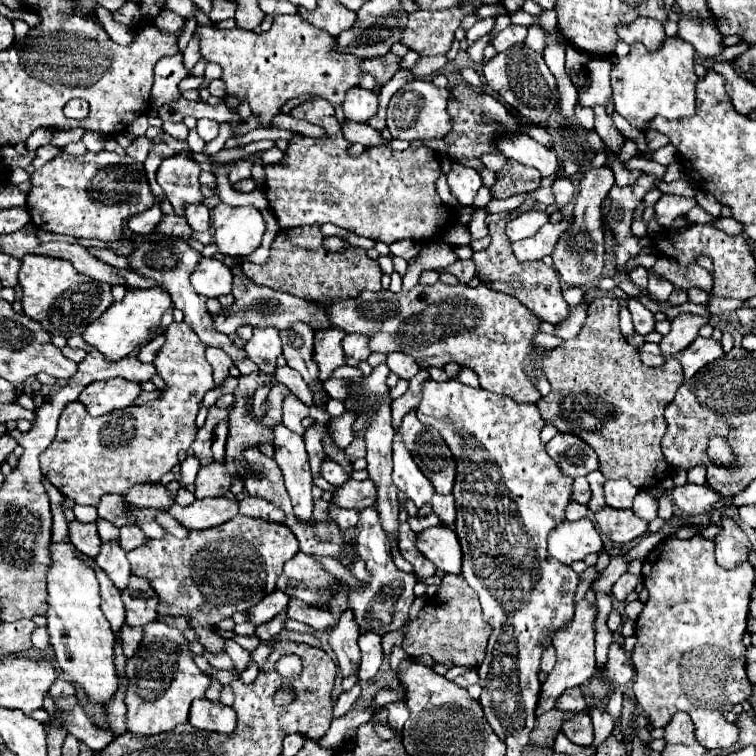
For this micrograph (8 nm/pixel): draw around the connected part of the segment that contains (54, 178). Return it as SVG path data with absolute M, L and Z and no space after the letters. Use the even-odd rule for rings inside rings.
M107 150L99 154L87 152L85 156L63 152L35 170L31 174L31 184L27 208L33 226L75 238L95 238L113 244L121 238L123 220L153 206L153 196L143 170L125 168L121 156Z

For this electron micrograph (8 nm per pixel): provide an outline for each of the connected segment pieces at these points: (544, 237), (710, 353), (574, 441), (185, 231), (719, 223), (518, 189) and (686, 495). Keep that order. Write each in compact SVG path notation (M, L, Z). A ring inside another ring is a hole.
M571 218L569 220L561 220L561 222L547 222L543 224L543 228L525 240L513 242L511 248L517 256L517 260L541 260L545 256L549 256L555 248L555 242L559 240L559 236L571 226Z
M695 338L695 342L691 342L691 346L687 346L687 350L679 352L673 356L679 360L679 364L683 366L683 382L687 382L699 368L703 368L705 364L717 360L723 356L721 344L715 342L713 338Z
M557 434L549 444L547 444L547 454L559 464L563 474L577 478L577 476L587 476L589 472L599 468L597 454L593 448L583 442L575 434Z
M163 216L161 222L157 224L157 232L163 232L163 234L175 234L175 236L181 236L181 238L189 238L191 234L191 228L187 226L187 220L185 216Z
M717 218L717 220L713 220L713 226L717 226L719 230L723 230L727 234L743 234L743 226L733 218Z
M507 160L507 168L497 172L497 182L491 188L493 198L509 198L515 194L525 194L537 190L541 184L541 174L535 168L521 166L515 160Z
M685 484L685 486L671 488L671 500L685 514L697 516L697 514L705 514L707 510L711 510L721 500L721 494L713 492L709 486Z

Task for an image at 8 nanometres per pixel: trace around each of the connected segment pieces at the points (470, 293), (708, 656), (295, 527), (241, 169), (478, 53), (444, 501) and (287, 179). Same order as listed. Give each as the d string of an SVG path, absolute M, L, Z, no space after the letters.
M443 282L435 284L417 284L411 290L401 290L397 294L389 290L363 290L359 296L351 300L337 300L337 302L317 302L317 306L323 306L327 310L327 318L331 318L331 328L339 328L345 334L367 334L371 352L379 354L391 354L391 352L405 352L415 358L415 362L421 368L435 366L443 368L449 360L457 362L463 368L475 370L479 376L479 382L485 390L495 392L495 394L505 394L515 398L515 402L529 402L535 404L541 394L537 388L529 382L529 378L523 372L523 360L529 356L531 362L539 362L543 354L537 354L531 348L531 338L539 330L541 320L535 318L531 310L527 310L523 304L515 302L515 298L495 292L489 286L449 286Z
M675 536L665 538L643 560L643 584L649 590L649 600L635 622L637 644L631 652L631 662L637 672L633 682L635 700L653 728L665 728L675 712L685 712L691 716L697 742L705 748L723 750L737 742L739 730L727 722L721 712L731 710L751 696L753 684L745 674L747 648L741 640L747 630L753 574L755 570L749 562L741 562L733 570L723 570L715 560L715 542L703 536L689 540L677 540Z
M317 500L317 510L315 510L315 518L309 524L301 524L297 522L297 518L293 516L293 506L289 508L289 504L277 504L285 516L289 516L289 522L285 522L293 534L299 540L299 550L305 554L319 554L319 556L331 556L331 558L341 558L345 554L355 554L353 548L347 548L343 544L341 538L341 530L339 526L327 516L327 508L329 502L325 500Z
M239 160L231 166L231 172L229 172L229 182L231 184L237 184L239 180L245 180L251 176L251 162L249 160Z
M485 34L485 36L477 38L477 40L467 48L469 56L471 56L475 62L483 62L483 50L485 50L485 46L487 46L489 42L491 42L491 34Z
M435 494L435 498L431 498L431 506L437 512L437 516L445 522L445 528L451 528L455 522L455 498L453 498L453 494L449 494L449 496Z
M315 98L307 104L301 104L291 110L293 118L307 120L325 130L325 138L307 138L293 136L285 150L285 158L279 164L265 164L265 196L269 200L269 208L275 208L277 222L283 230L313 224L331 222L343 230L349 230L357 236L371 238L375 242L393 244L403 238L411 240L431 240L433 234L441 232L443 226L453 218L451 210L441 204L435 182L441 176L439 154L427 146L407 148L403 152L393 150L391 146L366 148L361 156L349 156L349 142L343 138L341 124L335 118L335 110L323 98Z

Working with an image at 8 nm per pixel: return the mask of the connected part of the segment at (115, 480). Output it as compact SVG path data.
M171 322L165 330L165 344L159 350L155 358L155 370L163 378L165 386L161 390L161 396L149 404L143 406L131 406L123 410L113 410L105 416L93 418L87 414L87 410L79 402L69 402L59 418L59 430L55 440L49 444L49 448L39 456L41 472L43 476L65 496L71 498L75 504L83 506L99 506L101 496L105 494L127 494L131 486L137 484L159 484L161 476L167 474L175 464L179 464L179 450L189 450L197 428L195 418L201 406L203 396L215 388L213 376L211 376L211 364L205 358L205 344L199 340L199 336L187 326L187 322Z

